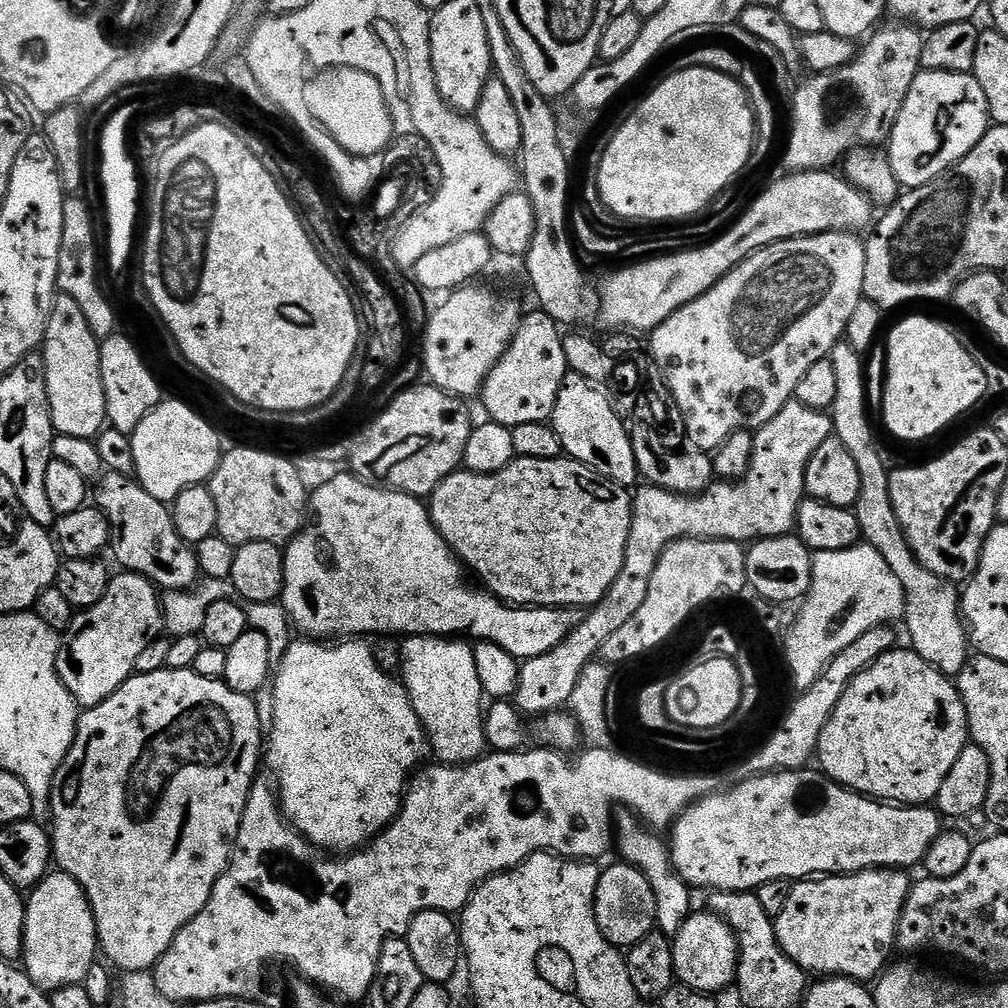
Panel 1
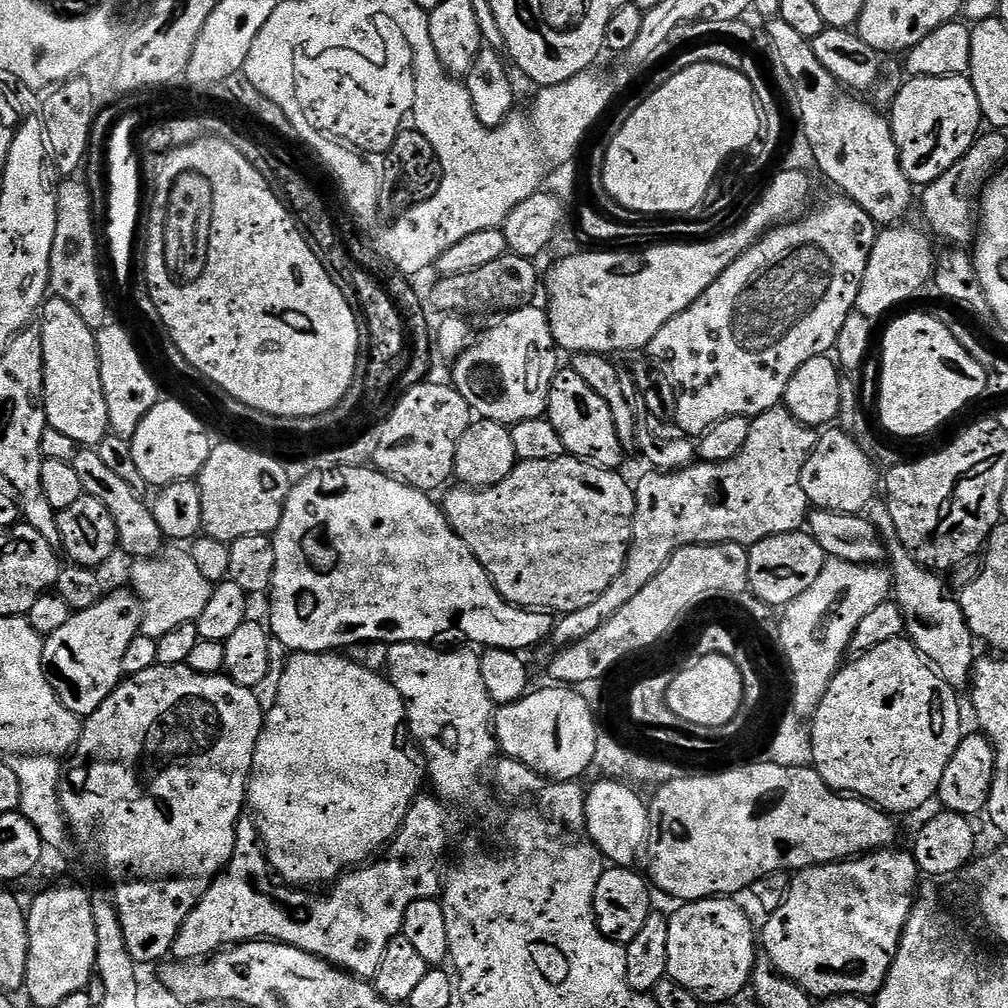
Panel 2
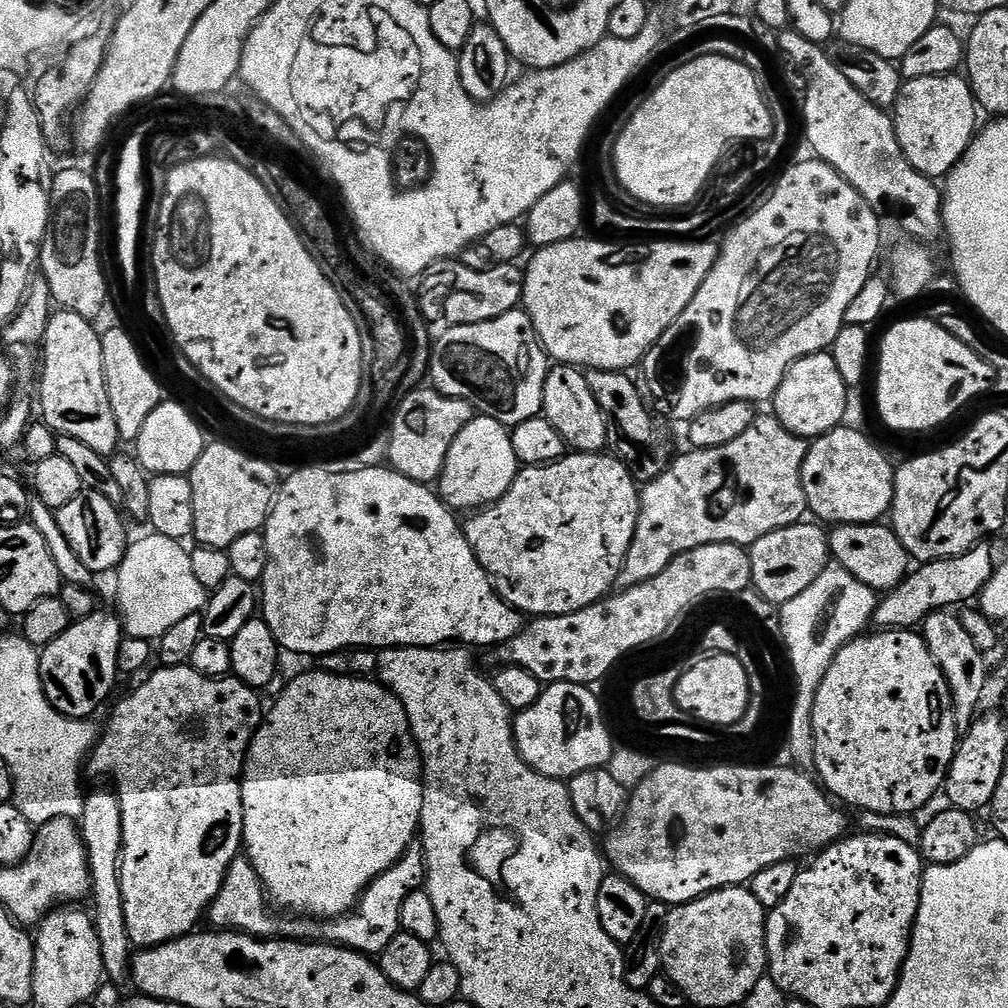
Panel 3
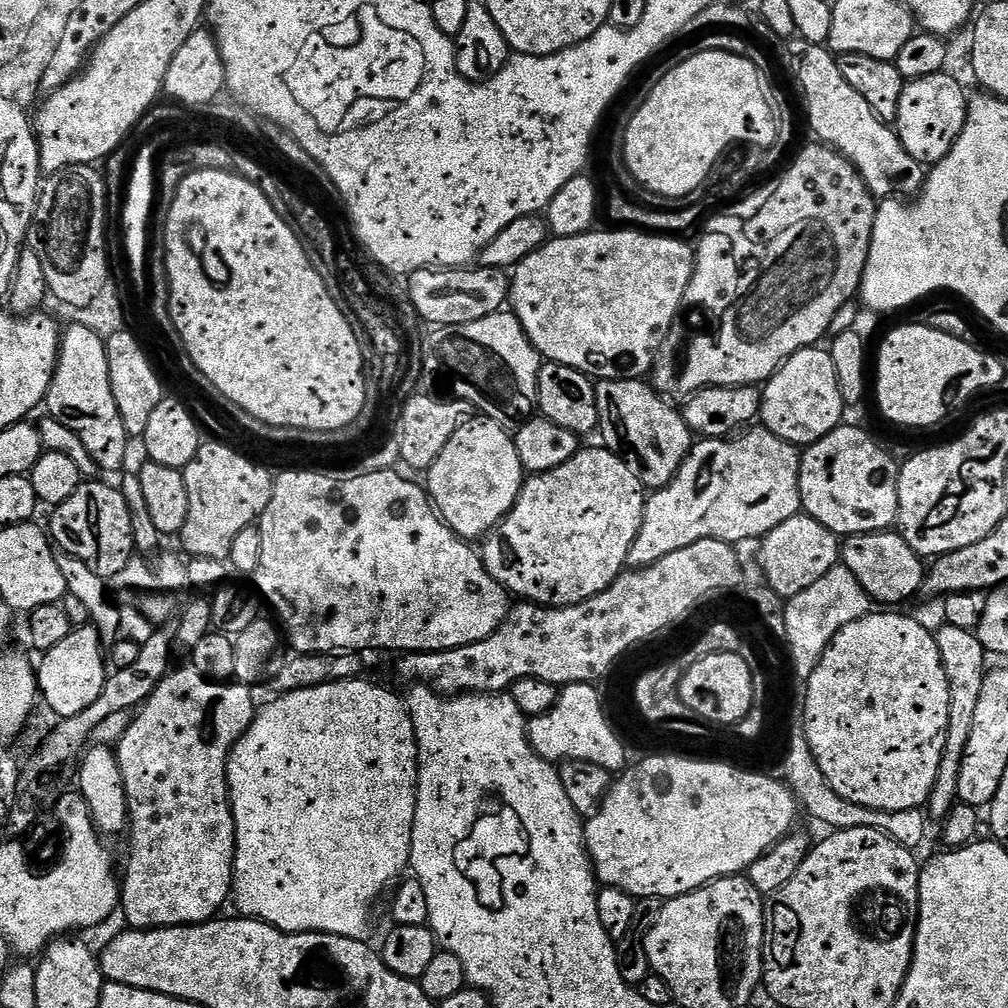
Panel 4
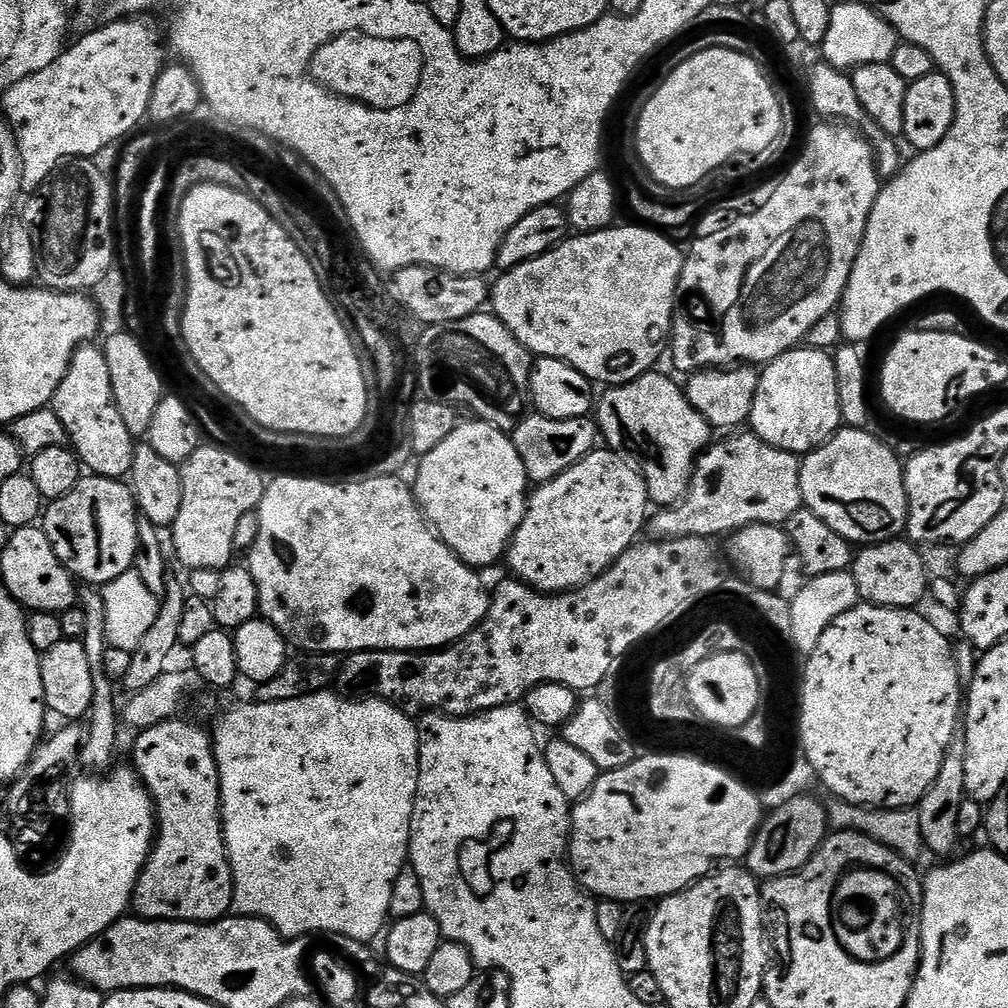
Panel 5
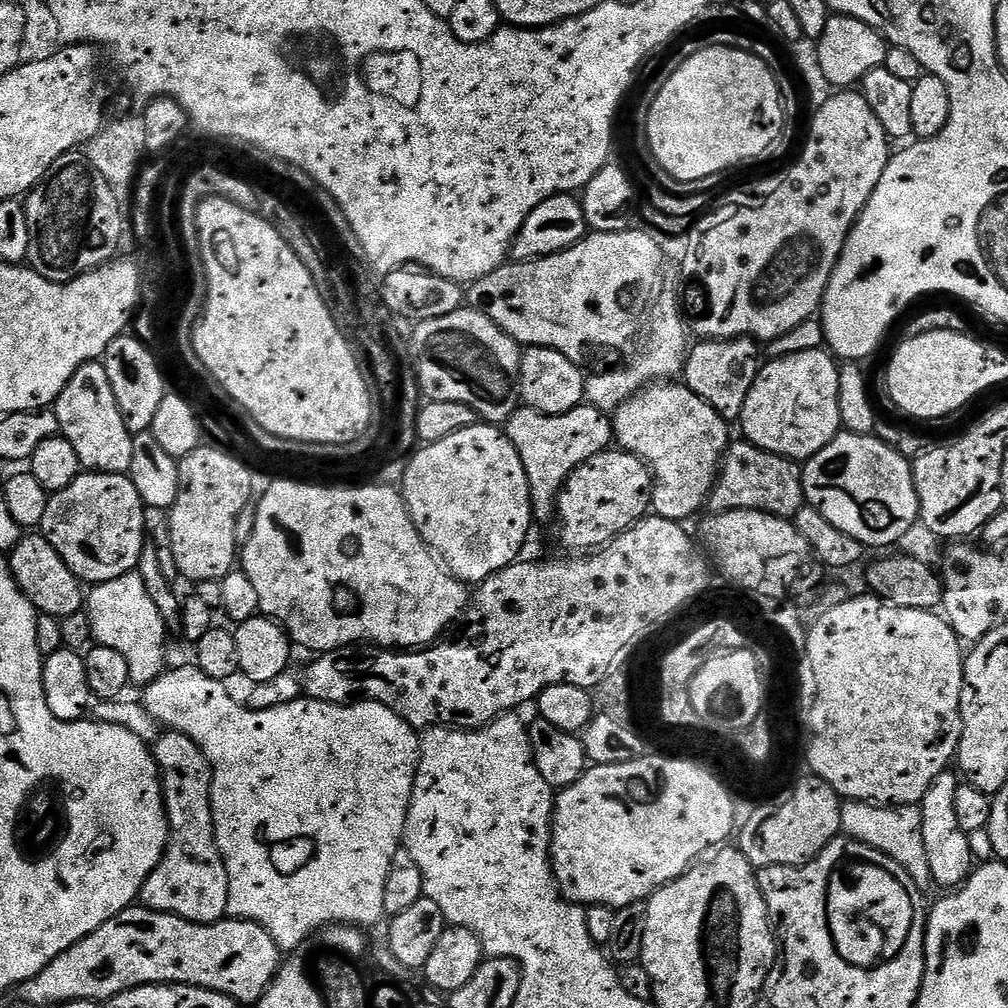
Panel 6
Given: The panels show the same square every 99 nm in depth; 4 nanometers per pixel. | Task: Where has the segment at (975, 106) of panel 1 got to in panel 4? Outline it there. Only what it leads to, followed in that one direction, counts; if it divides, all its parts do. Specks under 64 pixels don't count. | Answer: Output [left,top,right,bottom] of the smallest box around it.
[894,71,969,166]

